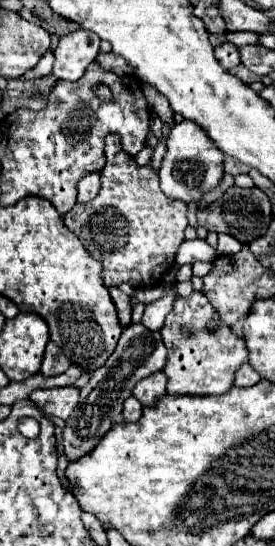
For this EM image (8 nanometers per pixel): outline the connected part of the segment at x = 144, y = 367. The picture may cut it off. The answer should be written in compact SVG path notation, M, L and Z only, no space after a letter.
M148 344L146 348L116 348L114 354L106 360L102 368L98 368L86 386L80 388L80 402L74 414L66 420L66 428L62 432L62 446L68 460L78 460L86 456L100 440L102 436L112 428L112 420L120 418L122 404L128 396L132 396L132 390L138 380L160 372L166 364L166 348L164 344Z

